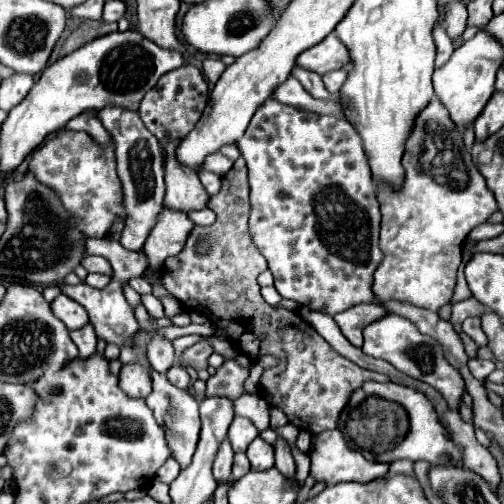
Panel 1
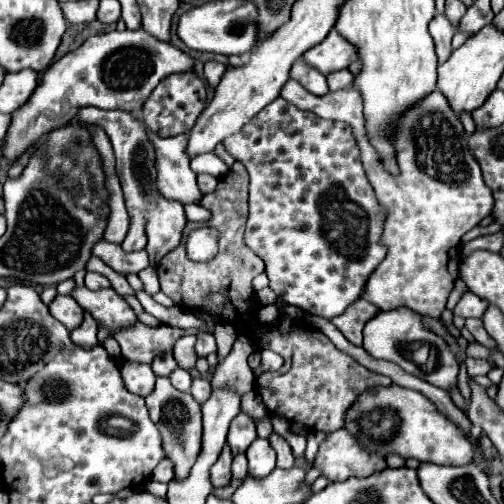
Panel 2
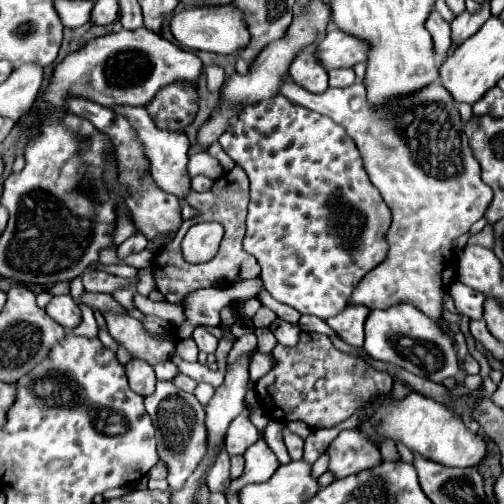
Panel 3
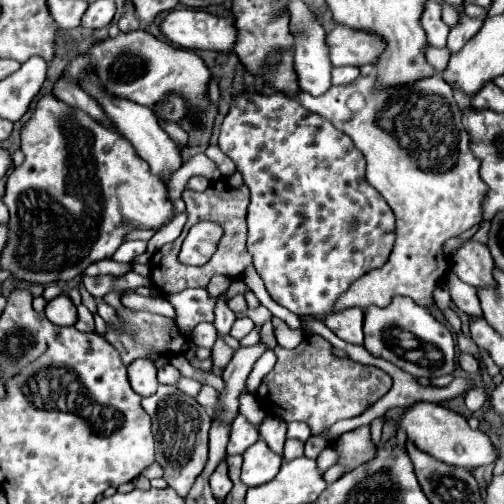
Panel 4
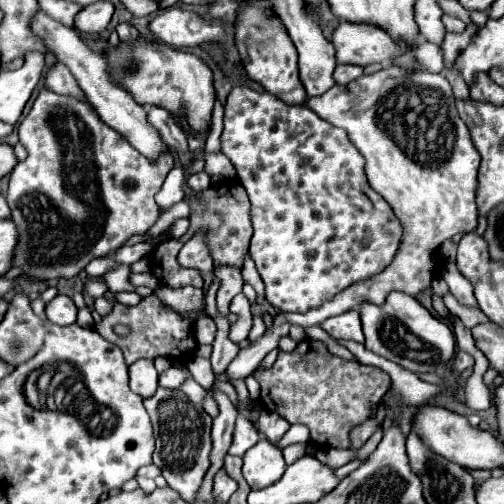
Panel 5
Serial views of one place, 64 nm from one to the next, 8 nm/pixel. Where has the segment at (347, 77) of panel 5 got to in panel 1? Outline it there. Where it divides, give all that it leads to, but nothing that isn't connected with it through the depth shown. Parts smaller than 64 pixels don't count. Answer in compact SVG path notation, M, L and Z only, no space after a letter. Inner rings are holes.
M334 70L334 72L328 72L328 74L322 76L322 82L324 82L326 90L332 92L332 94L340 90L340 86L344 84L344 80L346 80L346 72L344 70Z

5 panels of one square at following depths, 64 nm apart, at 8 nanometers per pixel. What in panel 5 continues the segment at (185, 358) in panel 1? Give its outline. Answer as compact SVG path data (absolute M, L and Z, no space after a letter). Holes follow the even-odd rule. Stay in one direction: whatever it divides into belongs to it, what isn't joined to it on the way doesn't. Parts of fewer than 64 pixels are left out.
M200 318L194 322L194 336L198 344L212 344L214 336L216 336L216 326L212 318Z

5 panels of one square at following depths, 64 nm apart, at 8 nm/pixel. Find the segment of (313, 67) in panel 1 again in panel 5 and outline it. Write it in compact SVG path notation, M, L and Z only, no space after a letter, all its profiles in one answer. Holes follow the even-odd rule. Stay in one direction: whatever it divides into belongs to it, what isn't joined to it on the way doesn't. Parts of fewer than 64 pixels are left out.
M342 22L334 30L330 42L336 48L338 64L392 64L404 52L404 44L392 42L392 38L384 30L370 24Z

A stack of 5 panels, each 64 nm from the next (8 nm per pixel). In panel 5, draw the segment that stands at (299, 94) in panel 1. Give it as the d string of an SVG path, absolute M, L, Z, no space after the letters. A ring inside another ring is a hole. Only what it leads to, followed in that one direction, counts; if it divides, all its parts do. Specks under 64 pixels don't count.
M390 66L370 76L364 74L346 86L336 84L322 96L306 98L304 106L332 126L344 128L352 144L366 158L370 186L392 206L402 224L400 248L392 264L380 274L348 286L336 298L328 300L328 304L308 310L306 314L278 314L272 328L266 330L260 340L240 348L226 370L230 382L248 378L262 358L278 348L278 340L288 334L290 324L308 328L322 324L330 316L356 310L362 302L384 304L394 290L416 298L422 290L430 288L434 272L442 264L438 256L440 244L460 232L472 232L478 224L476 192L480 154L470 140L466 124L458 116L452 86L444 74L426 70L406 74L400 66ZM352 98L360 98L360 104L352 104Z

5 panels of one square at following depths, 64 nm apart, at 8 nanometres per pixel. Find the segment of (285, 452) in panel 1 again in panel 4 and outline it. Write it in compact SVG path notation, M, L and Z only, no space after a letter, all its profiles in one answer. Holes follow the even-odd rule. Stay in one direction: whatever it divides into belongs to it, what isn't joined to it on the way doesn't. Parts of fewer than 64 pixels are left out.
M268 416L260 424L260 436L264 442L280 456L284 456L284 440L286 440L286 422L276 420L274 416Z

